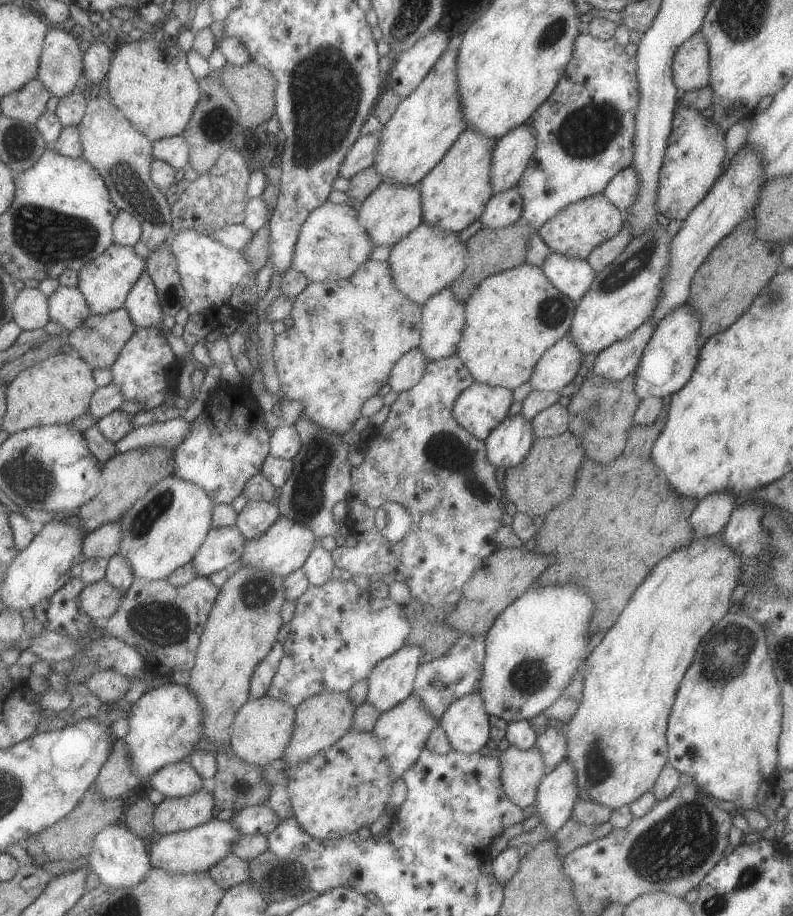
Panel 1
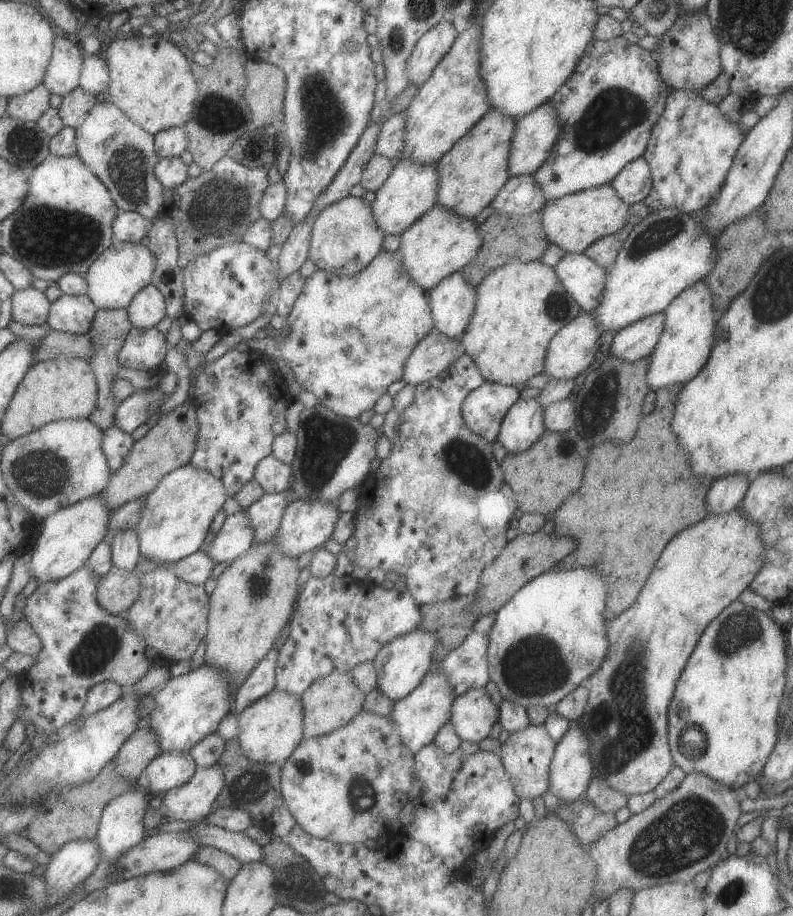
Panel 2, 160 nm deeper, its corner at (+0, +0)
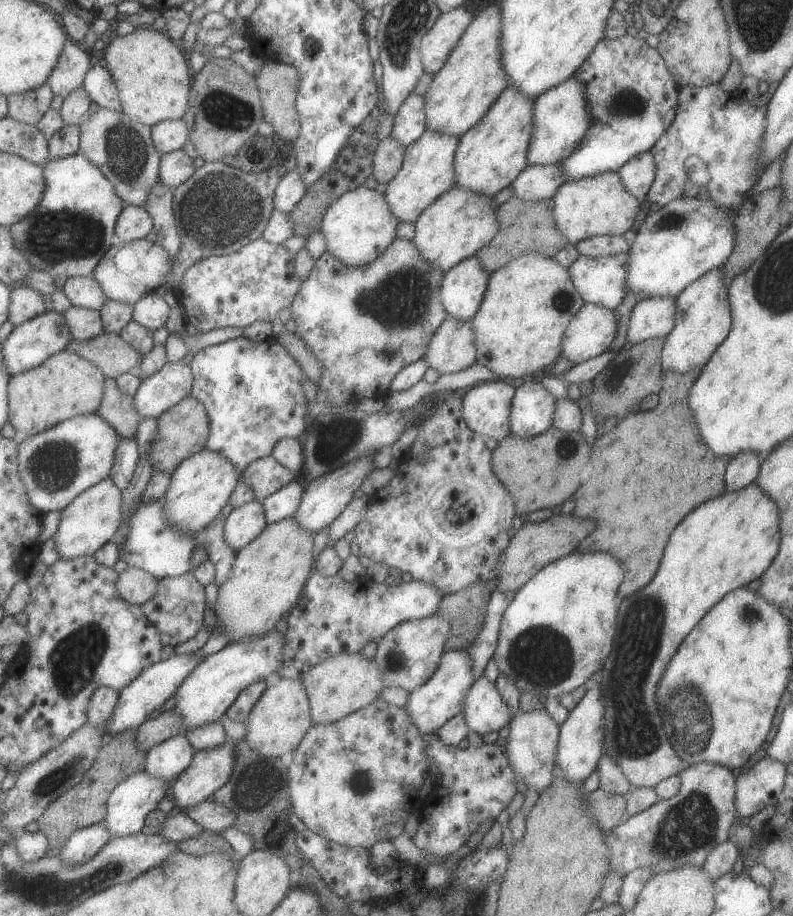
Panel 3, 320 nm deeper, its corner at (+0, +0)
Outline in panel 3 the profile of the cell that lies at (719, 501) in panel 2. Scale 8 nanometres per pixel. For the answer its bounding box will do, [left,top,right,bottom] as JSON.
[723,451,763,493]

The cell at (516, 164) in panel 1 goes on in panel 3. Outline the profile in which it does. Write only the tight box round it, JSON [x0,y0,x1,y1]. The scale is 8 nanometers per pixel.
[526,75,590,165]

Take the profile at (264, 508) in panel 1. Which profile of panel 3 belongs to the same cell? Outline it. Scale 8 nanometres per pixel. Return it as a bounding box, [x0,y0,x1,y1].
[263,478,306,523]

